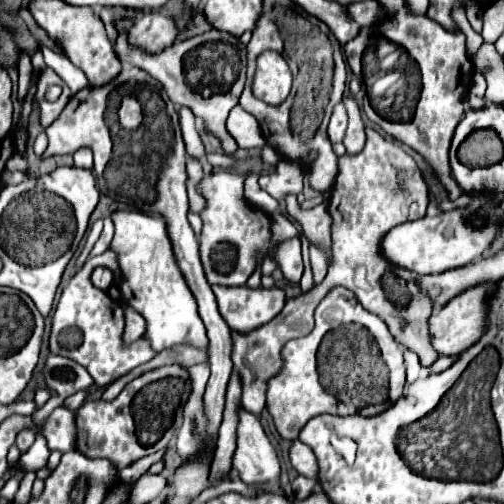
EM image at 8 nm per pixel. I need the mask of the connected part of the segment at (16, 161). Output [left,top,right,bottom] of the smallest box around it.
[7,153,29,173]

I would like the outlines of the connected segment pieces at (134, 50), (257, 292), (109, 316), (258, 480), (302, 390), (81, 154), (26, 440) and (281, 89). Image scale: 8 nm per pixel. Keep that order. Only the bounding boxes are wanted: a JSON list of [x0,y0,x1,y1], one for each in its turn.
[[113,27,247,153],[213,285,285,333],[49,257,155,387],[233,409,281,485],[267,287,405,441],[73,149,93,169],[15,429,35,453],[253,51,293,105]]

